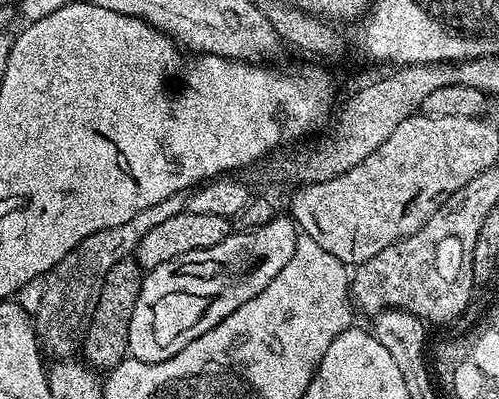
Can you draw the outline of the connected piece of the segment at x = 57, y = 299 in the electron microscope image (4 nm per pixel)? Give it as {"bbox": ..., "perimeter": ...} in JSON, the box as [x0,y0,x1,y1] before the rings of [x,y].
{"bbox":[33,223,149,358],"perimeter":[[[140,223],[123,224],[121,227],[107,228],[105,231],[87,237],[66,259],[51,268],[45,278],[44,295],[39,311],[33,315],[35,332],[42,348],[55,351],[56,358],[70,358],[78,350],[80,339],[91,322],[93,311],[100,298],[101,287],[113,264],[130,256],[149,229]]]}

